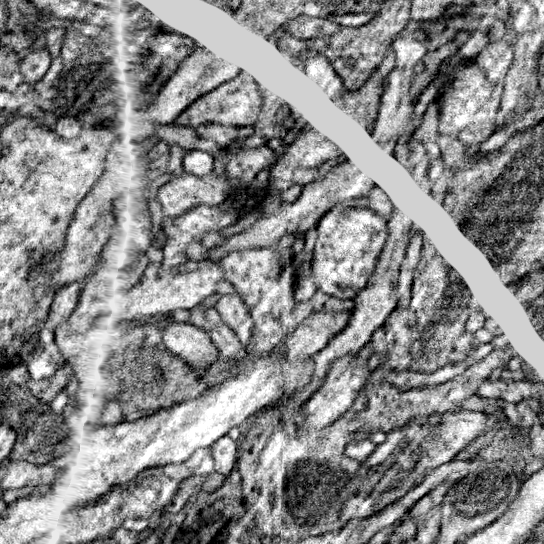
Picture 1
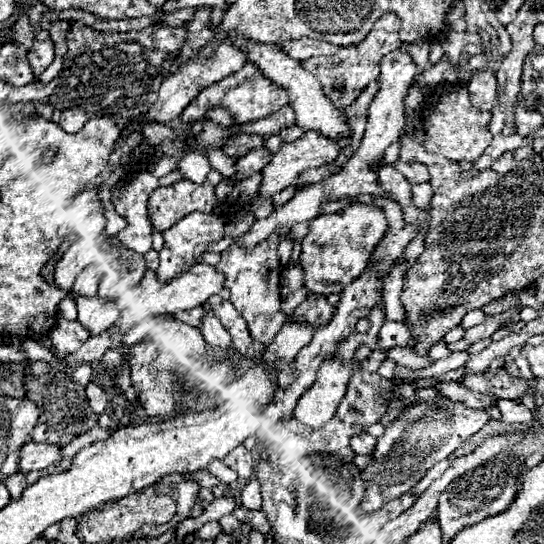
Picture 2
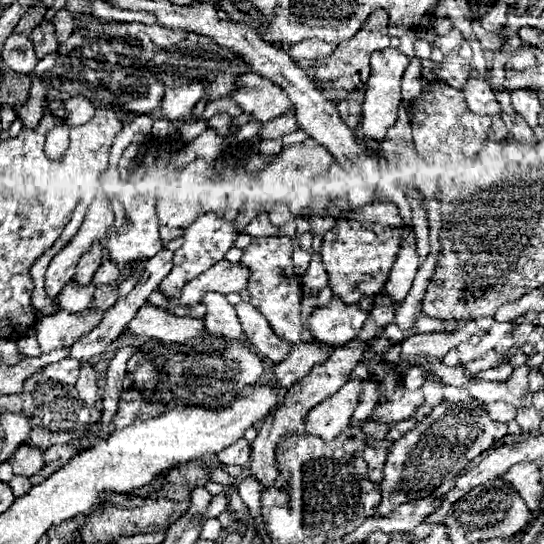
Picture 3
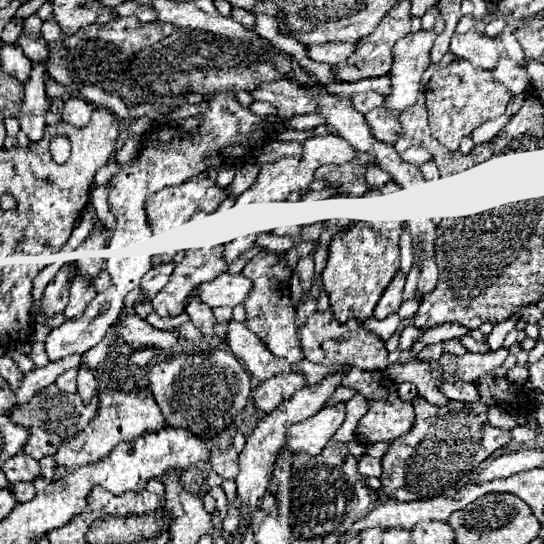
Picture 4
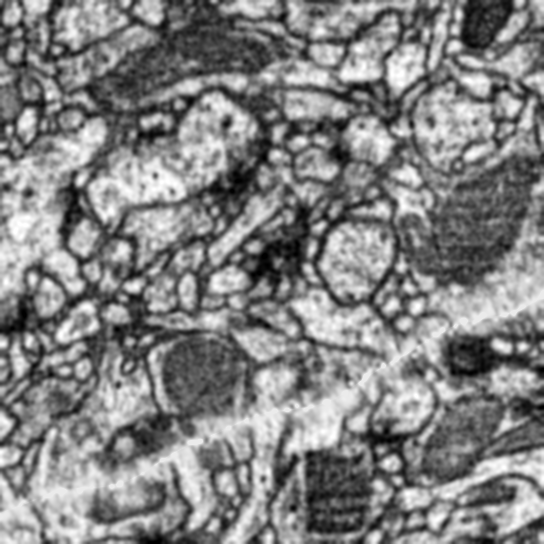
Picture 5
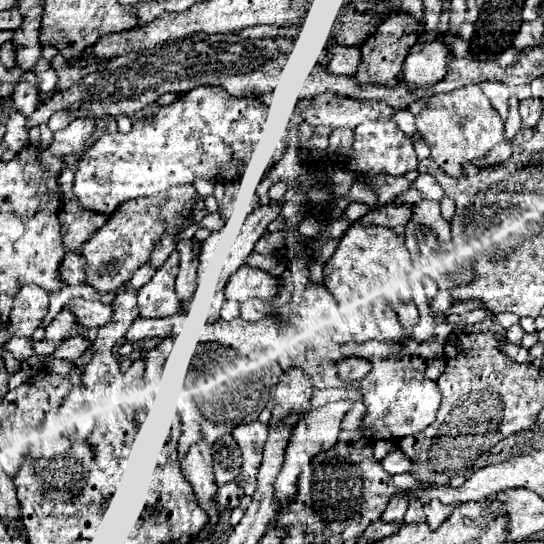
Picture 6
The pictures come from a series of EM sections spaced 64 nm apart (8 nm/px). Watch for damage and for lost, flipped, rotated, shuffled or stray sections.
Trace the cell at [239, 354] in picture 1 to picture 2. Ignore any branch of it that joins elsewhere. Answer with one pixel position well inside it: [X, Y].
[216, 336]

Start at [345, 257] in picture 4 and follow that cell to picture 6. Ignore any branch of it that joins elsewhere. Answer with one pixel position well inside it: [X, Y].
[372, 256]

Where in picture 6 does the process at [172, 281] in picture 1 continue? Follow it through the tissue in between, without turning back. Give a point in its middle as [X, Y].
[248, 283]

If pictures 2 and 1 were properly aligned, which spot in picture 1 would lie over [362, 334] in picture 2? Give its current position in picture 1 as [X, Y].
[378, 341]

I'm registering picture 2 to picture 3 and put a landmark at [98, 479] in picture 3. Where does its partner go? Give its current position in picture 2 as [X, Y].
[97, 480]

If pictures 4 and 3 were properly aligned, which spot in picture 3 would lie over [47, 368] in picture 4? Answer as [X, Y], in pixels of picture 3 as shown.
[42, 358]

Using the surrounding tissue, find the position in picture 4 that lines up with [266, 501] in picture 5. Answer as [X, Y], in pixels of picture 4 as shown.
[250, 517]

